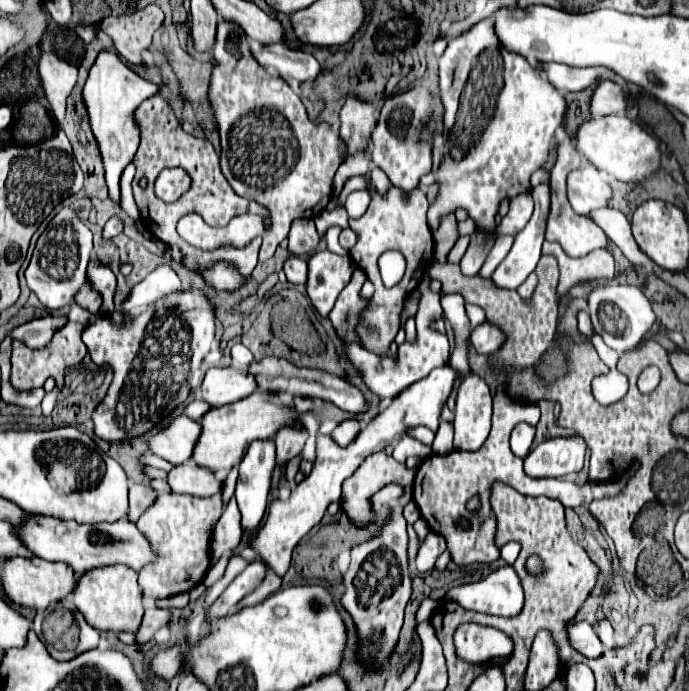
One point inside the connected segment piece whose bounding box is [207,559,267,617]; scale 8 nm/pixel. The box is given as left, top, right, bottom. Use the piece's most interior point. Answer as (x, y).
(254, 573)

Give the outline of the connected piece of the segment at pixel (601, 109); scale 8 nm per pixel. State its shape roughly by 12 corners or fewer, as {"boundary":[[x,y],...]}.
{"boundary":[[613,81],[597,83],[591,117],[625,115],[627,95]]}

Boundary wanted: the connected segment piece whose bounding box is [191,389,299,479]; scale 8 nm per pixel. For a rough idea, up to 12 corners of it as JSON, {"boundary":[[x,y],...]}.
{"boundary":[[251,393],[201,417],[191,463],[219,479],[249,443],[299,419],[279,395]]}

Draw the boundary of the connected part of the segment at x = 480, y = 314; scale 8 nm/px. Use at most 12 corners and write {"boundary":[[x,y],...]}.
{"boundary":[[467,305],[473,329],[485,321],[485,311],[479,305]]}

